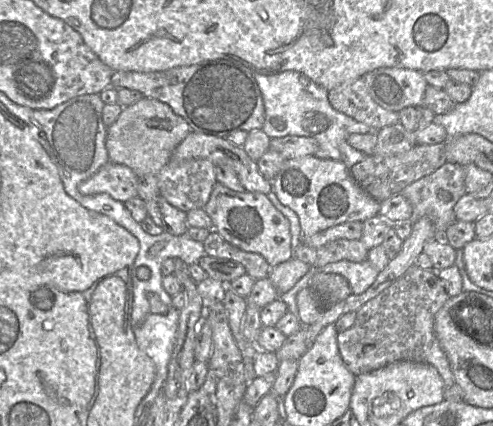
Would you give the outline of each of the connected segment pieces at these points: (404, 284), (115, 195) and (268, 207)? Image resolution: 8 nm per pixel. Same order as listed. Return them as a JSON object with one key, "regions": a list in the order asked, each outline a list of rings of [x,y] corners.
{"regions":[[[[410,266],[389,287],[356,312],[351,328],[338,332],[338,349],[344,364],[357,376],[397,361],[427,363],[437,369],[443,381],[444,400],[463,401],[463,392],[455,381],[434,331],[435,315],[449,297],[437,271]]],[[[108,161],[93,176],[79,185],[84,195],[109,194],[113,199],[126,203],[138,196],[139,177],[129,167]]],[[[216,182],[204,209],[213,222],[213,229],[224,240],[241,250],[260,254],[271,267],[293,257],[289,220],[273,205],[266,194],[248,191],[237,192]]]]}

